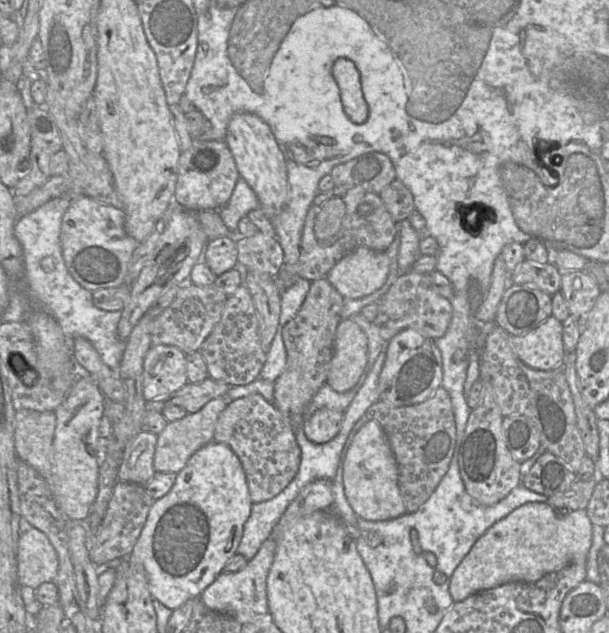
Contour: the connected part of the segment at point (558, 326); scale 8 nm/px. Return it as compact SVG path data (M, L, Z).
M553 316L524 335L508 336L508 342L521 362L532 369L548 371L562 367L566 353L562 323Z

